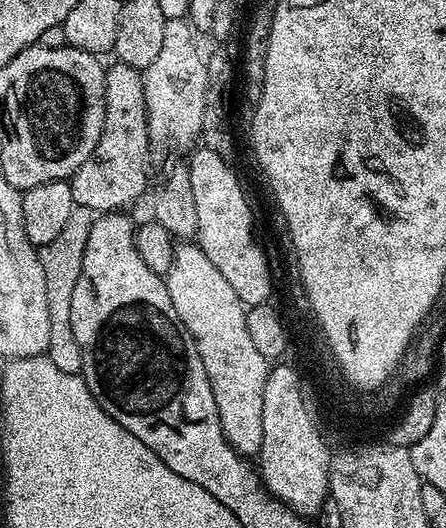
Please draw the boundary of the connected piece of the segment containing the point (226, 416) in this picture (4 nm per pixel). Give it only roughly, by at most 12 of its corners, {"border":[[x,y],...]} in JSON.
{"border":[[191,240],[165,281],[195,337],[227,443],[258,455],[269,359]]}

